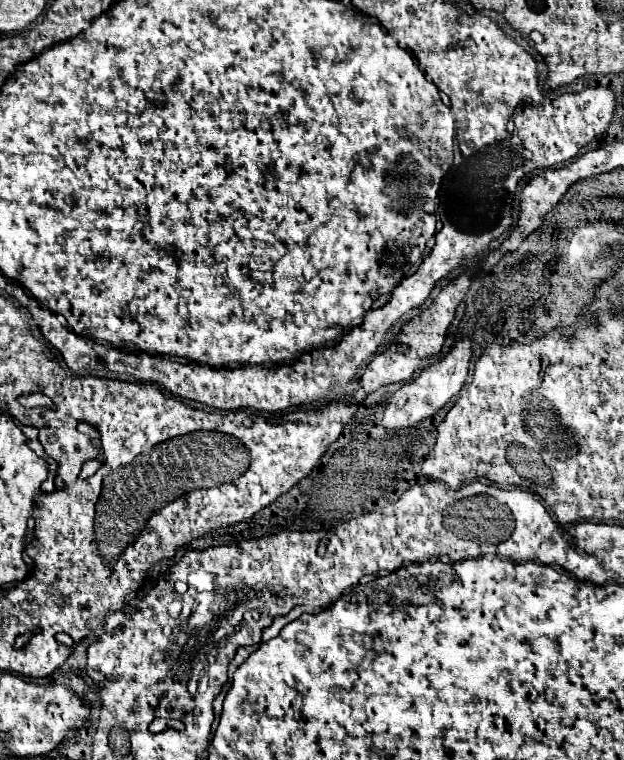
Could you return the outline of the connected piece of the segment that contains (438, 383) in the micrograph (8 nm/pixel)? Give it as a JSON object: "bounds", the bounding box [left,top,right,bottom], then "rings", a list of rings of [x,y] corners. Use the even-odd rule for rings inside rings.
{"bounds":[383,337,473,429],"rings":[[[463,337],[453,345],[453,349],[441,361],[431,363],[429,367],[425,367],[421,371],[421,375],[417,379],[405,383],[399,391],[395,391],[395,395],[391,397],[391,403],[387,405],[385,415],[383,415],[383,427],[385,429],[411,427],[411,425],[417,425],[421,419],[431,417],[435,411],[439,411],[451,397],[455,397],[461,391],[461,387],[467,379],[471,353],[473,353],[473,341],[471,341],[471,337]]]}

